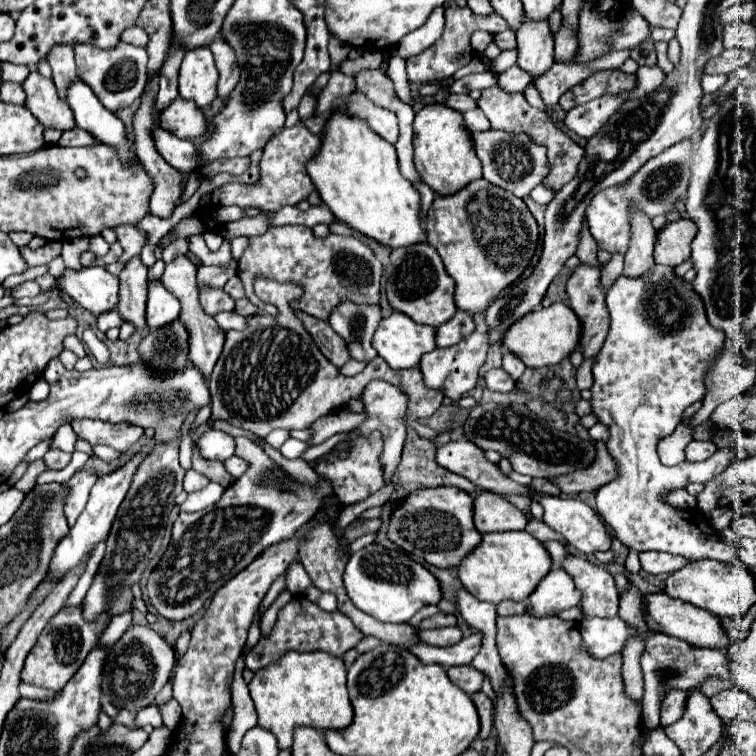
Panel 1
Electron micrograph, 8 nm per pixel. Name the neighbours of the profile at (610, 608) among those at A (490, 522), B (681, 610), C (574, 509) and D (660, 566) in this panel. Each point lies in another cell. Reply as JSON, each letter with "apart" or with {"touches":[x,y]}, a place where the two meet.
{"A":"apart","B":"apart","C":{"touches":[583,555]},"D":"apart"}

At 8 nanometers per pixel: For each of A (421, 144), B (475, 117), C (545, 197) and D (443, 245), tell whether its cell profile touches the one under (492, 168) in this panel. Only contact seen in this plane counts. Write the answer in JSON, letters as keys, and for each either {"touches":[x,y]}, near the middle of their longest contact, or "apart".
{"A":{"touches":[476,155]},"B":{"touches":[480,130]},"C":{"touches":[534,187]},"D":{"touches":[501,188]}}

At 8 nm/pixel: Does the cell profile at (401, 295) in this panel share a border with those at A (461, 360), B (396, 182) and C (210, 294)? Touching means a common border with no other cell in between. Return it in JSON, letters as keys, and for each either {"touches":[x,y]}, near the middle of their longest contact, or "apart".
{"A":"apart","B":{"touches":[409,245]},"C":"apart"}

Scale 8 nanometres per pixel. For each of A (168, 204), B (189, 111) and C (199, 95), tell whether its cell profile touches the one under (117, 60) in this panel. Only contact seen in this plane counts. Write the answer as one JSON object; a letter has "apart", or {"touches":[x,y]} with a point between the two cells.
{"A":{"touches":[145,85]},"B":"apart","C":"apart"}

